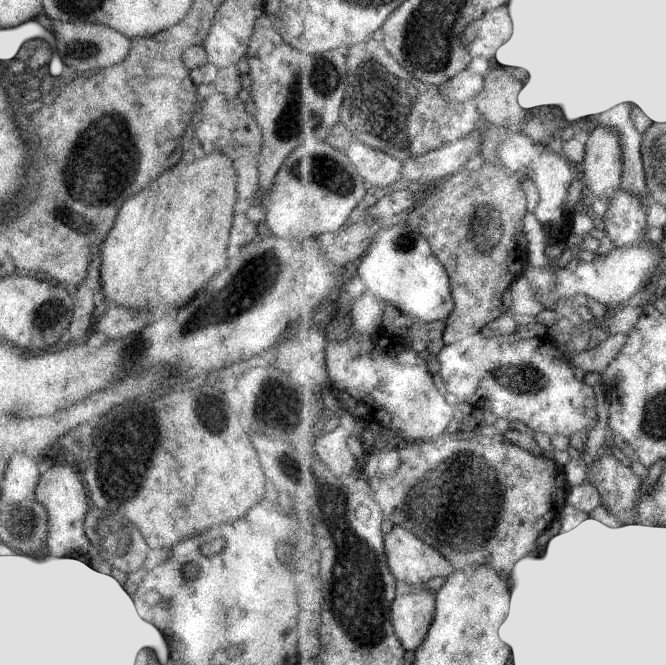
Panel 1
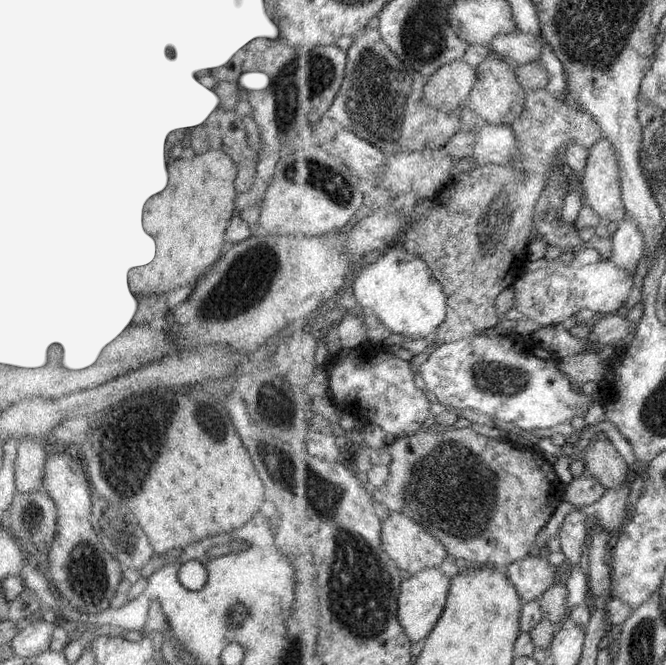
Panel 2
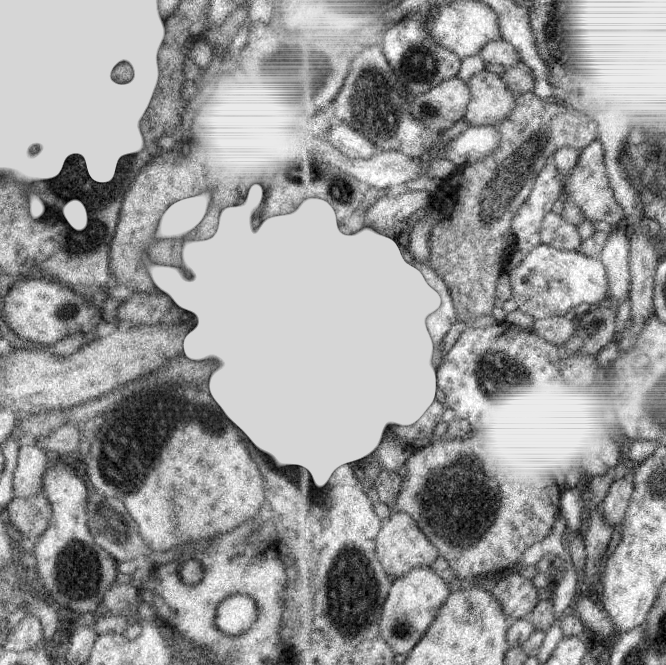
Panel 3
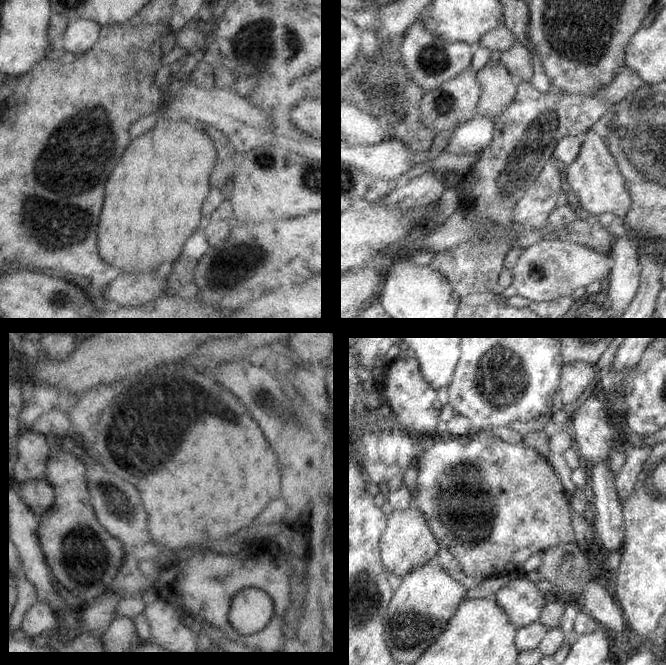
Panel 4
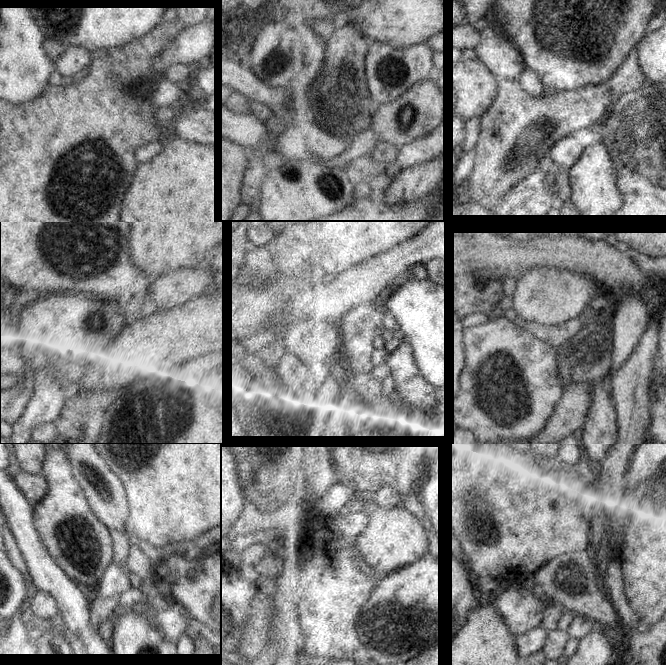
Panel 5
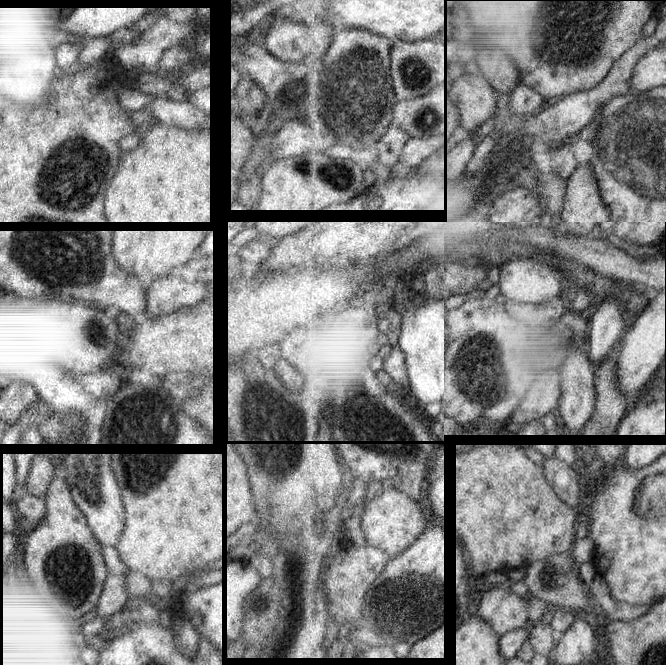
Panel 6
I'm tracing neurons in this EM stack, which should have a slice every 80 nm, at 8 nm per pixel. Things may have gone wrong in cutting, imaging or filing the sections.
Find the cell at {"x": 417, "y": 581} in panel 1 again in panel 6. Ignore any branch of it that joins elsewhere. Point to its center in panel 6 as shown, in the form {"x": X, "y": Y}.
{"x": 393, "y": 521}

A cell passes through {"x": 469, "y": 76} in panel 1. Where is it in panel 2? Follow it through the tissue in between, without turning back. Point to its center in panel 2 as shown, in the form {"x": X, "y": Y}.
{"x": 451, "y": 86}

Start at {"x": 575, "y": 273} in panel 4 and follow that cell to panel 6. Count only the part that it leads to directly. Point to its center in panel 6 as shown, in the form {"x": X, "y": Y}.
{"x": 525, "y": 281}

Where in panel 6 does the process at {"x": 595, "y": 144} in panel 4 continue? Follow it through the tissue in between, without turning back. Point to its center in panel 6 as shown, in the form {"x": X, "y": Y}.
{"x": 586, "y": 216}

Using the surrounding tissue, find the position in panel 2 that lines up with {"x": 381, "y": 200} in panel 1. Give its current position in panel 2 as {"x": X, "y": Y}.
{"x": 381, "y": 208}

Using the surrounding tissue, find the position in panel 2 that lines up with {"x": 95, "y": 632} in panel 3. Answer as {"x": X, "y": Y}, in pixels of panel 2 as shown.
{"x": 104, "y": 637}

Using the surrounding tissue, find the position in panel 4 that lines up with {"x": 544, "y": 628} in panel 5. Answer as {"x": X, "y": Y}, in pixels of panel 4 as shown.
{"x": 539, "y": 624}

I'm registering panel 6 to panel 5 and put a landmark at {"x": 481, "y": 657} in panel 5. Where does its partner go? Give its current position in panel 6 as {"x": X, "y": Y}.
{"x": 473, "y": 653}

